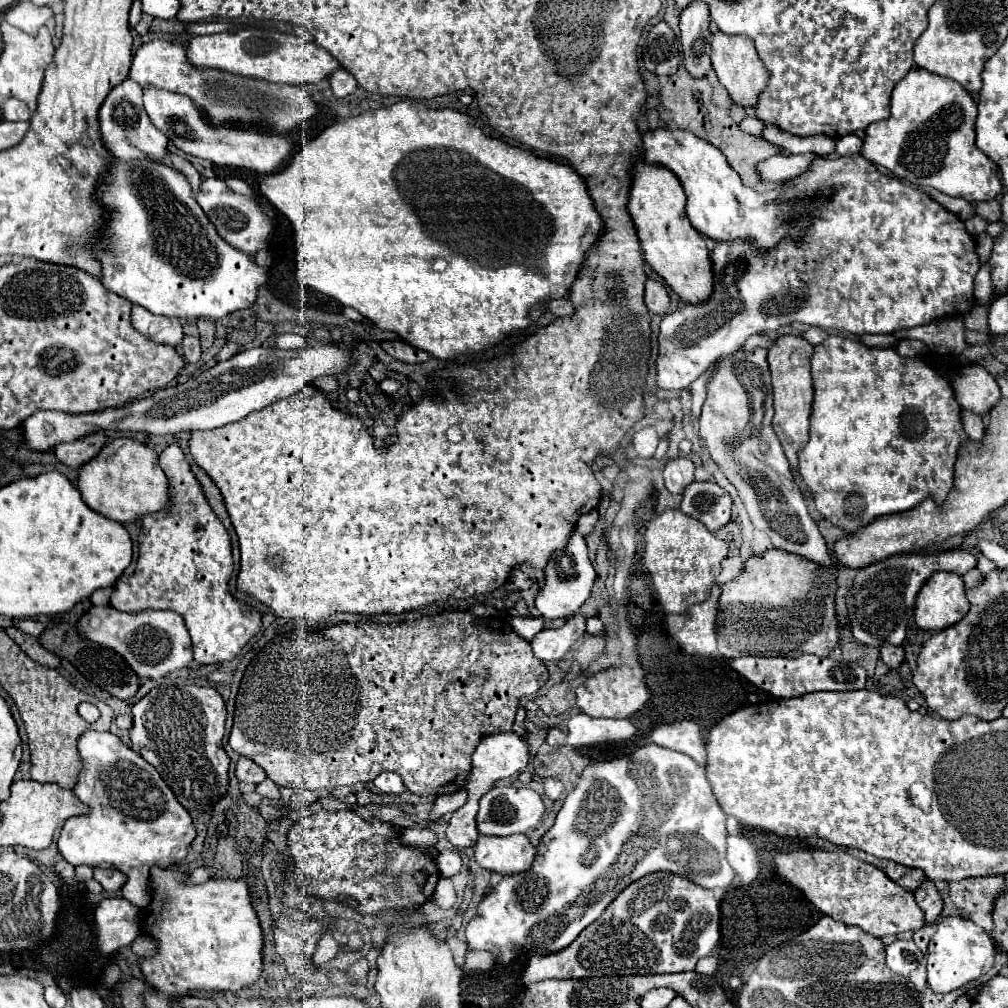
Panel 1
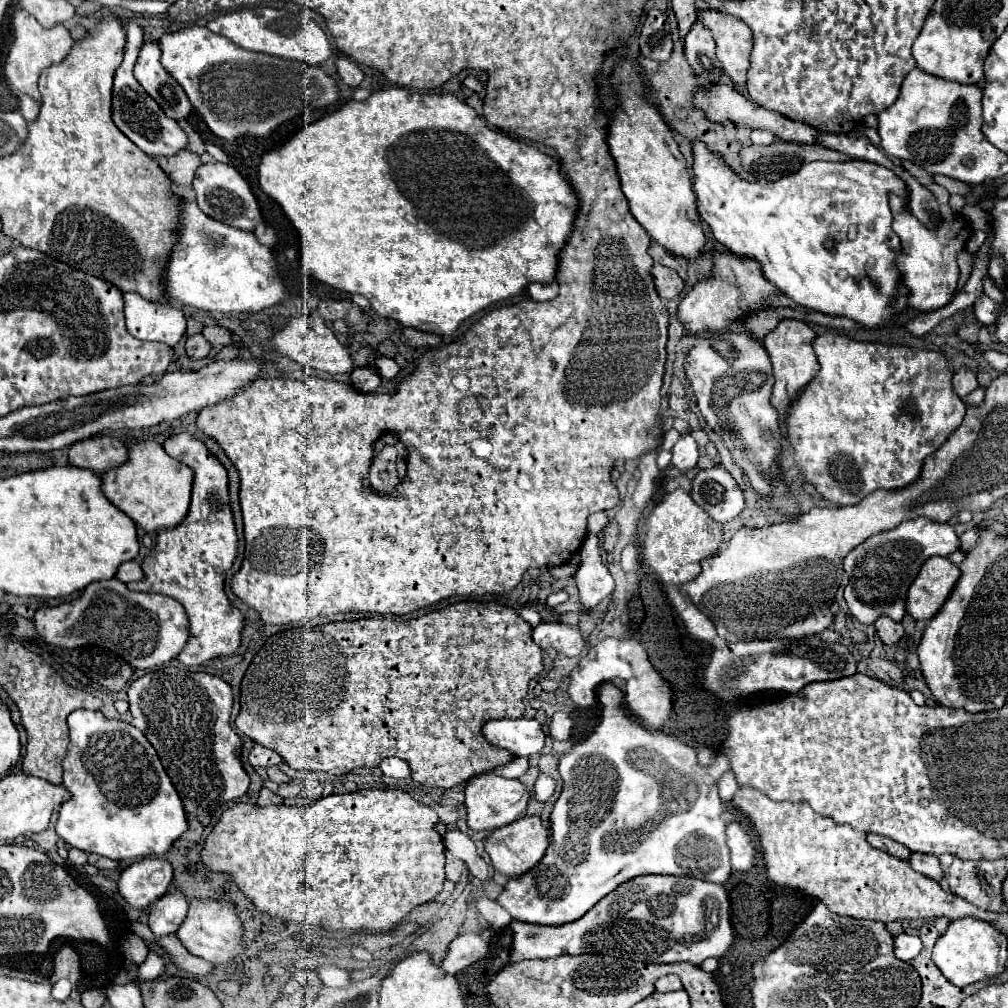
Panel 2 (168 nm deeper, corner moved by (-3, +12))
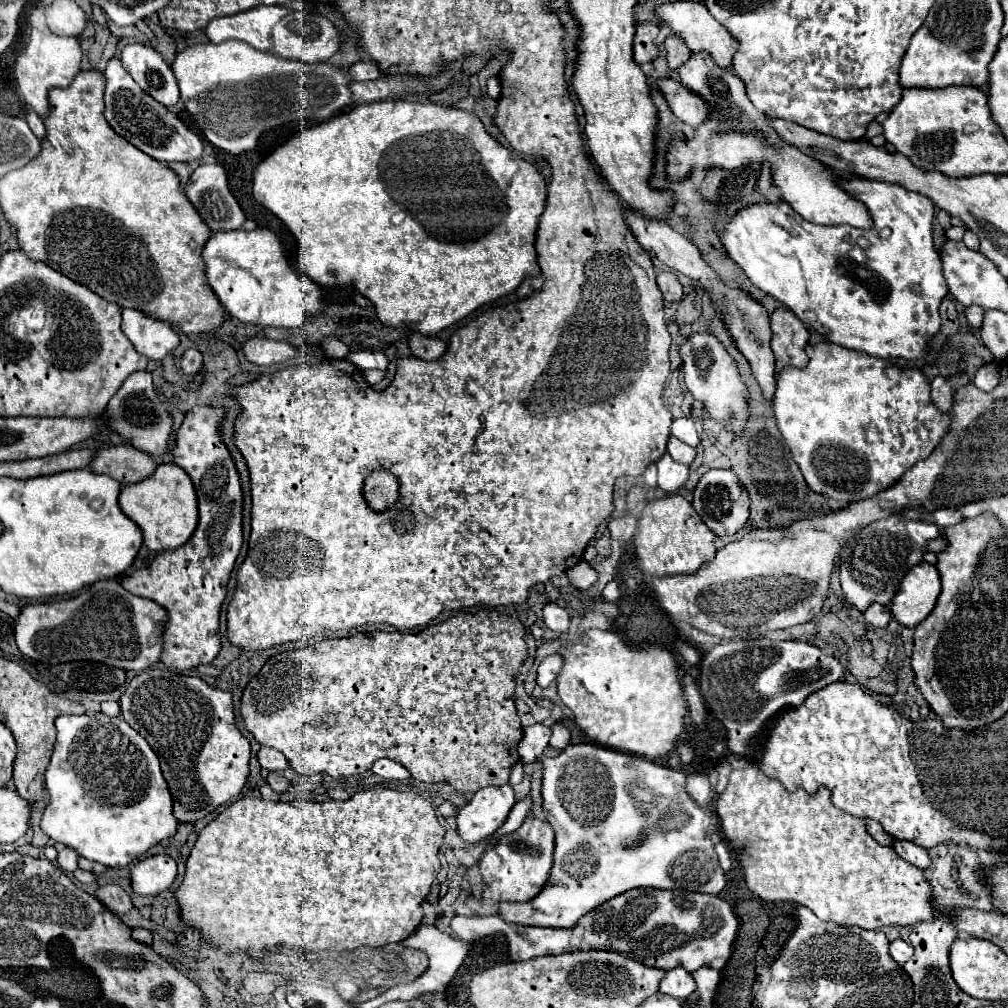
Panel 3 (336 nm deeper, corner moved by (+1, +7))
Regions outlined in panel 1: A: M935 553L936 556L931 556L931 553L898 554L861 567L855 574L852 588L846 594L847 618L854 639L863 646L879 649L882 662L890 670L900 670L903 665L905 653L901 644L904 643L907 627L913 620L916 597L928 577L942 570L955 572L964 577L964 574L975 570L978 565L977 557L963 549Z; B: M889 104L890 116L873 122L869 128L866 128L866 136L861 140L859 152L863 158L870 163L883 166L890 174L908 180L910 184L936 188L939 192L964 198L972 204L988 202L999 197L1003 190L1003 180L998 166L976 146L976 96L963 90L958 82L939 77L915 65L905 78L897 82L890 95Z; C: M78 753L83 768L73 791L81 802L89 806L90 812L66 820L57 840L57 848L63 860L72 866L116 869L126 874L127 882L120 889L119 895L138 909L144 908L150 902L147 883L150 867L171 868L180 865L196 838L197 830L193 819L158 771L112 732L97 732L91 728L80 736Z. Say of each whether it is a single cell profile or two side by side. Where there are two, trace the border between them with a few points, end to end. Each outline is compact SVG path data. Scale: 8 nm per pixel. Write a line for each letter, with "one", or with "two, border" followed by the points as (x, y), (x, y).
A: two, border (900, 646), (884, 641), (879, 646), (879, 649)
B: one
C: one

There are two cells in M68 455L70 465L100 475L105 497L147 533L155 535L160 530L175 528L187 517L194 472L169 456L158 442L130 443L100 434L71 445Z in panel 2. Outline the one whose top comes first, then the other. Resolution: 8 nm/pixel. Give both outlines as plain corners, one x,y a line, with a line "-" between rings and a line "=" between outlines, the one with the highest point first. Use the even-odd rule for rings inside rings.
100,434
71,445
68,455
70,465
103,475
104,471
125,464
129,450
124,439
=
126,442
126,445
129,450
127,462
100,475
105,497
149,534
179,526
189,512
193,470
169,456
158,442

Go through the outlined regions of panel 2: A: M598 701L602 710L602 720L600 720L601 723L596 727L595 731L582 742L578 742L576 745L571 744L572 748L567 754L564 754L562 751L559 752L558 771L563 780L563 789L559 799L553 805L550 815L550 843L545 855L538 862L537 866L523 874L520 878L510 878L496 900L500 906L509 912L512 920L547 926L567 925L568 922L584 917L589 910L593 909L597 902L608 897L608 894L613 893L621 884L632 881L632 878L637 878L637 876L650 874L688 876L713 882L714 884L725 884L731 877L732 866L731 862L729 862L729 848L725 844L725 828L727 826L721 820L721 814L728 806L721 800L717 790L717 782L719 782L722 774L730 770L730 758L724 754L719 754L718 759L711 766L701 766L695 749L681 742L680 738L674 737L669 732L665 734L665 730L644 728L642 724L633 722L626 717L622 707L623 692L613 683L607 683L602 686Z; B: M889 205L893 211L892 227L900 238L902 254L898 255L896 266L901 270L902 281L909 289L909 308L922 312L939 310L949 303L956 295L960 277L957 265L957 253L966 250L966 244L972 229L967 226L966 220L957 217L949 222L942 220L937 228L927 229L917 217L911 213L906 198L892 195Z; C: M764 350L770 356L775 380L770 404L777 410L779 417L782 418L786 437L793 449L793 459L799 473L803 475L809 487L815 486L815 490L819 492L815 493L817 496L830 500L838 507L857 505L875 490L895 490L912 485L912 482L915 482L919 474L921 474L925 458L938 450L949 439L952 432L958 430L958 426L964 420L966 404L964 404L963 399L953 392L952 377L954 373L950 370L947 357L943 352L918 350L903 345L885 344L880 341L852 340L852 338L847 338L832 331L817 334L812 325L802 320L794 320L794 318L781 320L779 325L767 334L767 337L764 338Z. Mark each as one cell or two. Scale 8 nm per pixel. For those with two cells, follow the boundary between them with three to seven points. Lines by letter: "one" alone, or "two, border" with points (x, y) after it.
A: one
B: one
C: two, border (817, 334), (811, 345), (819, 367), (814, 376), (789, 402), (783, 418)

